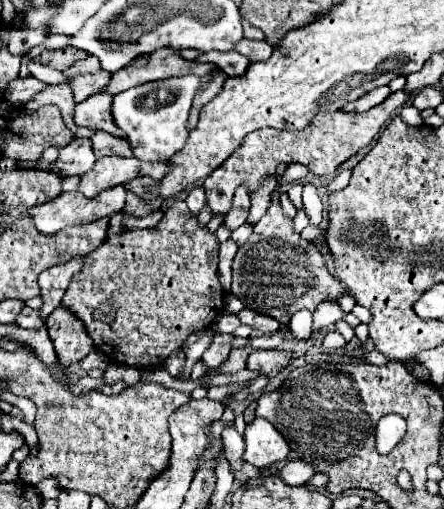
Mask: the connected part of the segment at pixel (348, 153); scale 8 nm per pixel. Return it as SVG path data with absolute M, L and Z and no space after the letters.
M403 90L393 92L381 106L375 106L363 114L355 112L319 112L313 116L309 126L303 130L287 132L287 130L275 130L275 128L261 128L251 132L243 146L235 150L211 176L205 178L205 198L207 206L211 208L213 216L223 216L231 210L233 194L239 186L245 186L249 194L253 194L257 188L261 188L261 180L267 176L277 174L279 164L303 164L309 168L315 176L327 176L333 174L345 160L355 156L361 148L365 148L385 124L393 118L393 114L407 102L407 94Z

